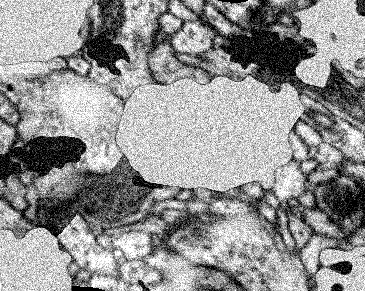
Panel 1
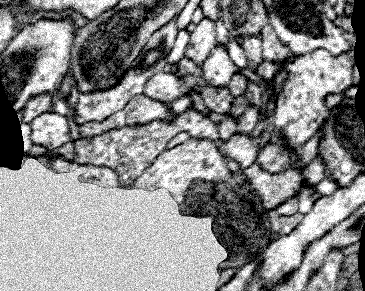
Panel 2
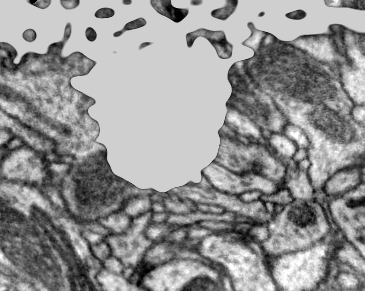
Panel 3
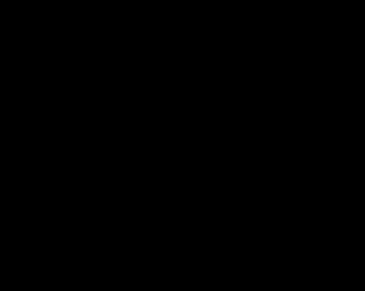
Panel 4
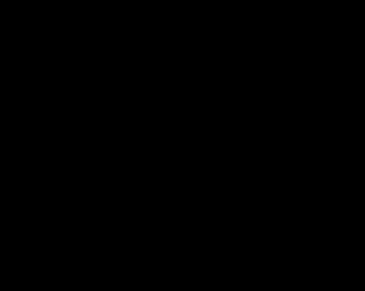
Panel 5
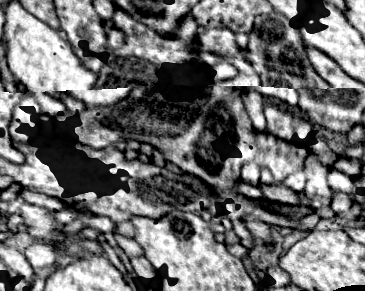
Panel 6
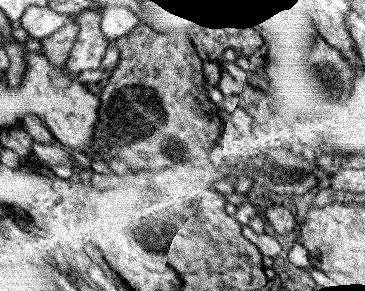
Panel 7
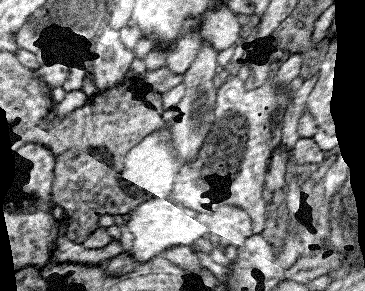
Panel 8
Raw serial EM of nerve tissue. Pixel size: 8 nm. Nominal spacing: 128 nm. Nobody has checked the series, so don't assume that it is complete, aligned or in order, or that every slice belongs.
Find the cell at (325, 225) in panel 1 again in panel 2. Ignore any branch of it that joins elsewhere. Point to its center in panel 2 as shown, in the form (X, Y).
(252, 47)

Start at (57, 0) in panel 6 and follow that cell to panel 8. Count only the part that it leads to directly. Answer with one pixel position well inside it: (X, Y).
(100, 237)

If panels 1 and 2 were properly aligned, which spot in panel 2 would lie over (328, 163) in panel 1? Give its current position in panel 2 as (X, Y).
(210, 13)

